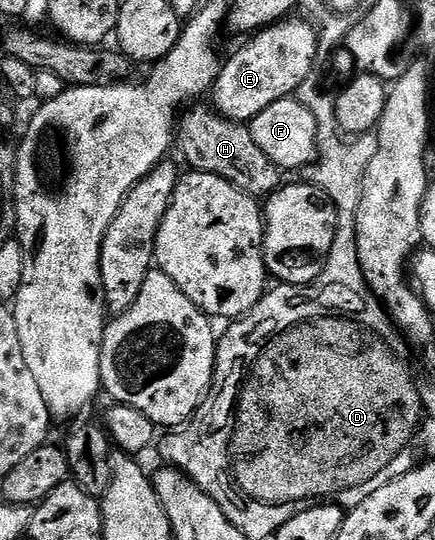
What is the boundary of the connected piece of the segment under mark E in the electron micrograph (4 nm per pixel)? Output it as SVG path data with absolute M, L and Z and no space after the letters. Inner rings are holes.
M290 16L256 31L252 37L242 42L245 43L230 58L224 59L221 70L217 73L217 80L213 83L211 99L213 98L212 105L217 113L231 119L232 122L248 124L255 116L259 116L259 112L263 112L263 108L271 108L271 104L279 100L294 97L299 84L314 77L313 65L316 64L317 58L319 59L319 34L304 17Z

